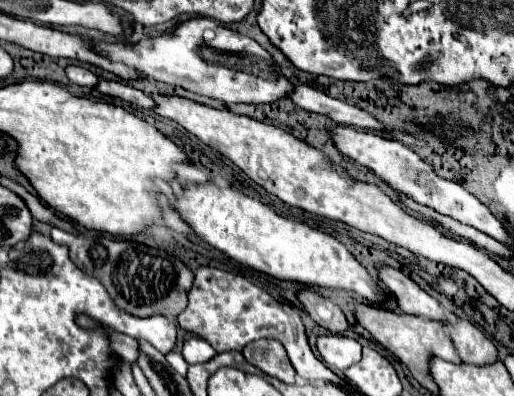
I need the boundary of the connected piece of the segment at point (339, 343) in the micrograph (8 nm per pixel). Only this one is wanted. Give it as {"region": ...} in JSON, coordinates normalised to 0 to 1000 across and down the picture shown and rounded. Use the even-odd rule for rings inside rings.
{"region":[[[636,846],[617,856],[617,881],[628,902],[628,912],[660,937],[671,937],[675,927],[702,912],[702,871],[667,846]]]}

